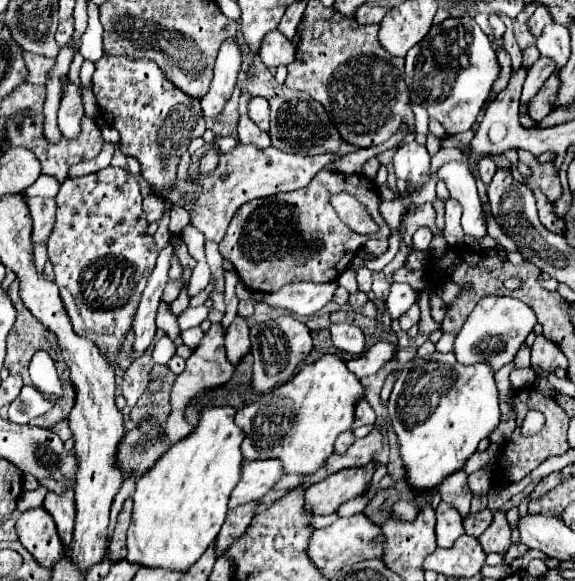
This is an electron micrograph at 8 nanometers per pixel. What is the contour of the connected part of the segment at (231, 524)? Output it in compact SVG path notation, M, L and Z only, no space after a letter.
M256 502L238 506L234 510L228 510L226 522L224 522L224 526L222 526L222 530L220 530L220 534L214 542L216 556L222 556L232 546L232 542L246 532L246 528L248 528L248 524L254 516L254 510L256 510Z

